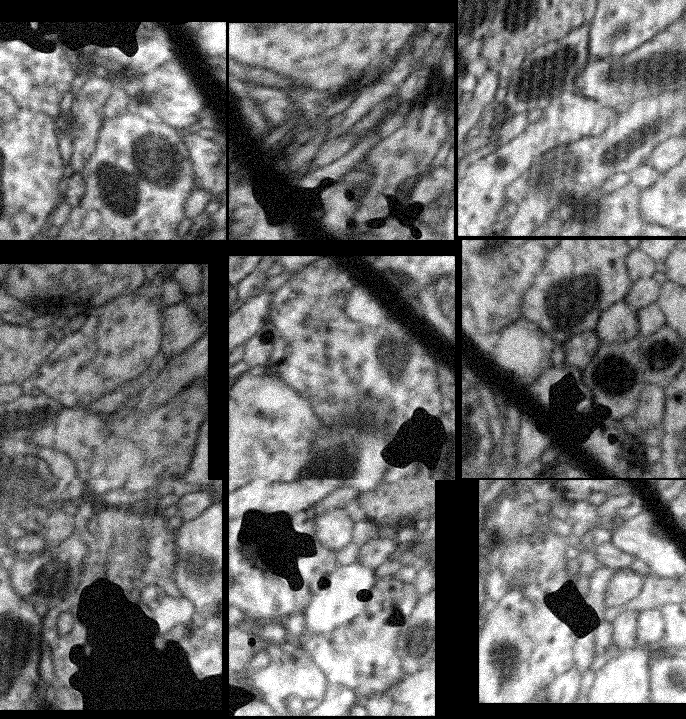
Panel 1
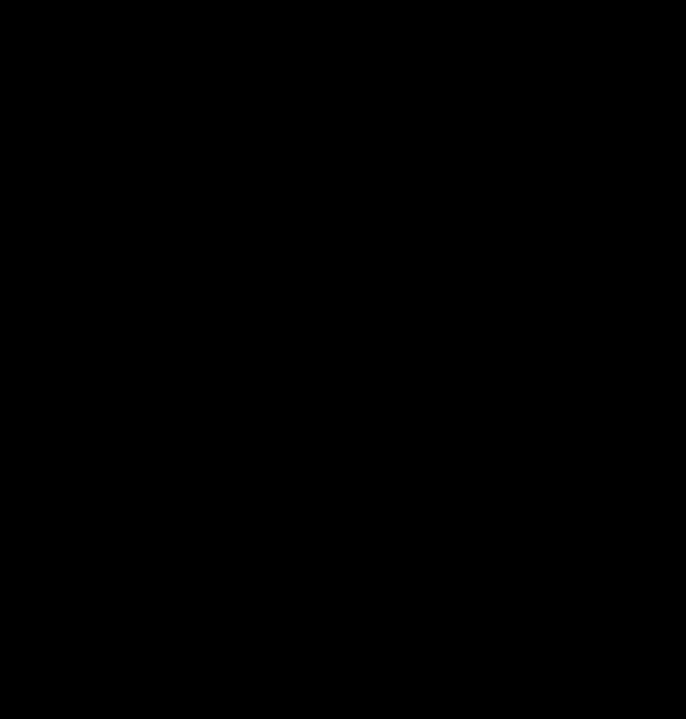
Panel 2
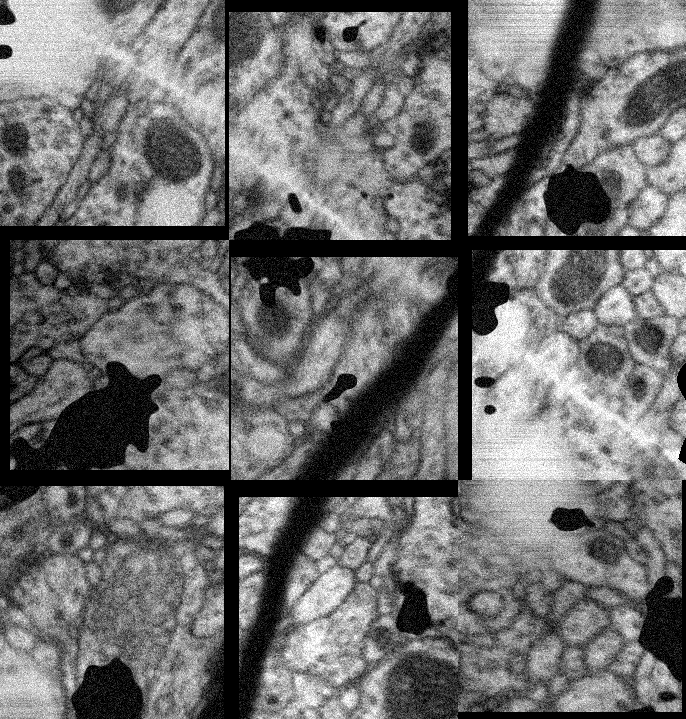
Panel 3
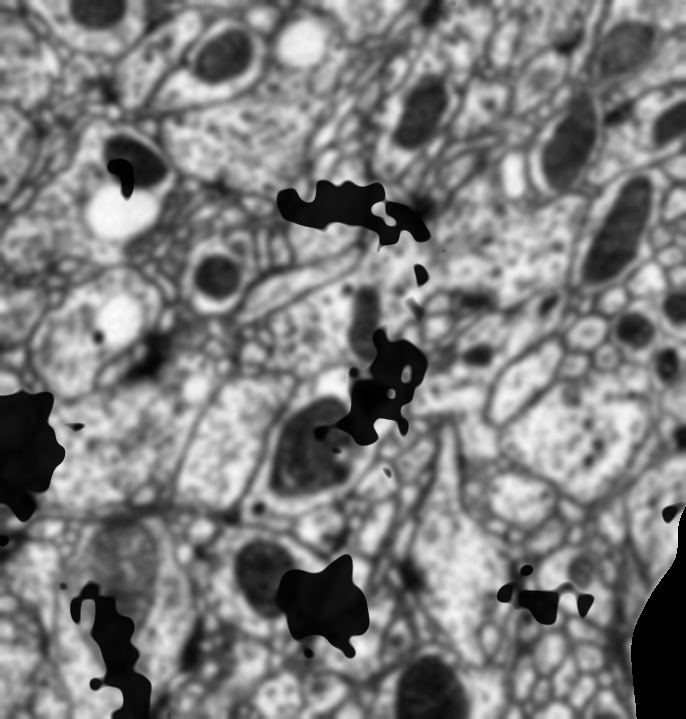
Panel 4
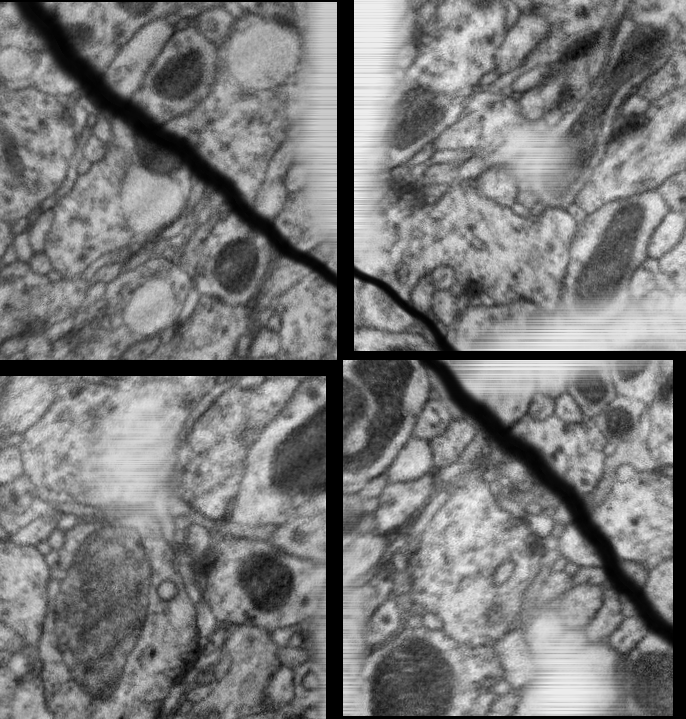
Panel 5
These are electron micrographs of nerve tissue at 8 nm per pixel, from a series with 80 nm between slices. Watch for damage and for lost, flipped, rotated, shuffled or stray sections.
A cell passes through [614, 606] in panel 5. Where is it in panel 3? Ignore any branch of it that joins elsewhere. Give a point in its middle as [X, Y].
[608, 645]

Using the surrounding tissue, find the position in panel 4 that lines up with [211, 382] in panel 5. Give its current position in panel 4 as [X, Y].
[214, 373]

